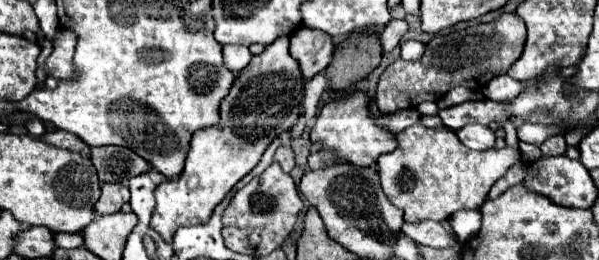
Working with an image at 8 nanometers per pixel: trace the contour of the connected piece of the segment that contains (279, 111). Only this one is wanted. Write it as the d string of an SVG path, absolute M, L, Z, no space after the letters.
M276 39L272 45L264 49L264 53L252 57L250 65L234 79L234 85L230 93L222 99L220 105L220 123L202 131L196 131L190 141L190 151L186 155L184 171L176 181L164 181L156 187L154 197L156 197L156 209L150 219L150 227L162 235L166 243L172 241L172 235L176 229L184 225L200 225L206 223L212 217L214 207L230 193L230 189L246 175L250 173L266 147L286 129L294 127L300 115L300 103L302 103L302 89L304 81L298 69L298 63L290 57L288 53L288 39Z

